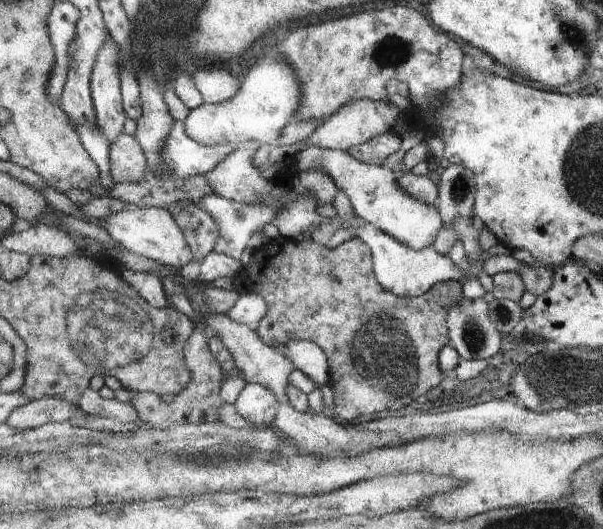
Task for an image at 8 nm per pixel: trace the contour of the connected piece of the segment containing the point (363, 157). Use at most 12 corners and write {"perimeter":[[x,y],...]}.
{"perimeter":[[396,132],[350,149],[362,162],[382,165],[402,148]]}

